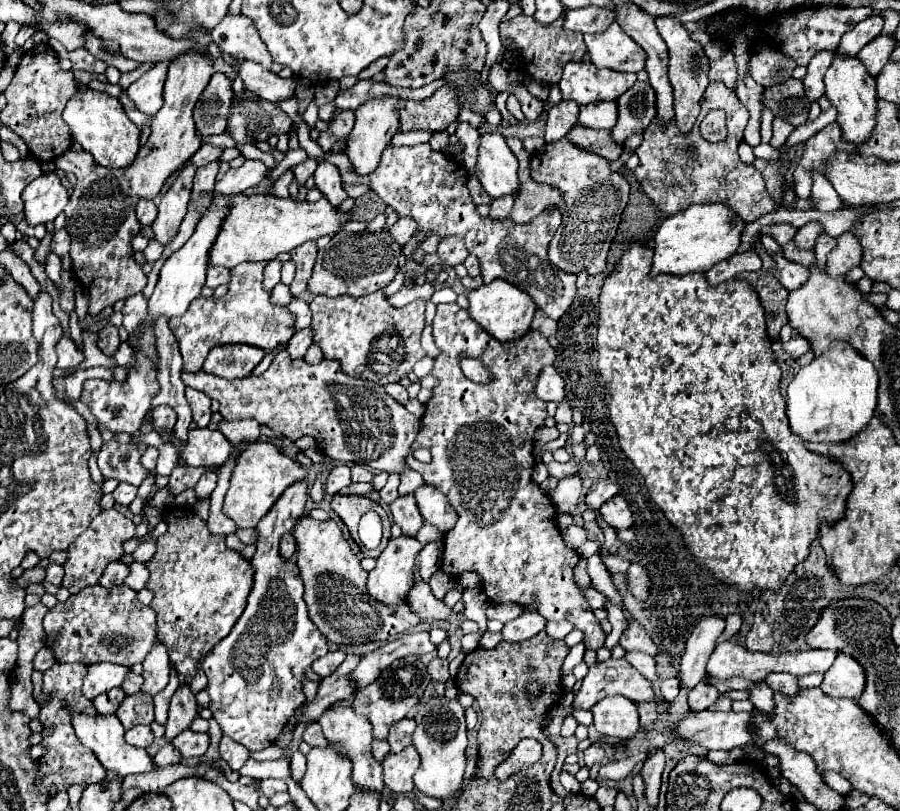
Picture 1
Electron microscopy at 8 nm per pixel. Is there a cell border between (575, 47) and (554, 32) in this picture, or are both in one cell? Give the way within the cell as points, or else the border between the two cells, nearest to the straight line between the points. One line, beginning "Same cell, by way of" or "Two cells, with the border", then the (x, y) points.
Same cell, by way of (554, 46)

